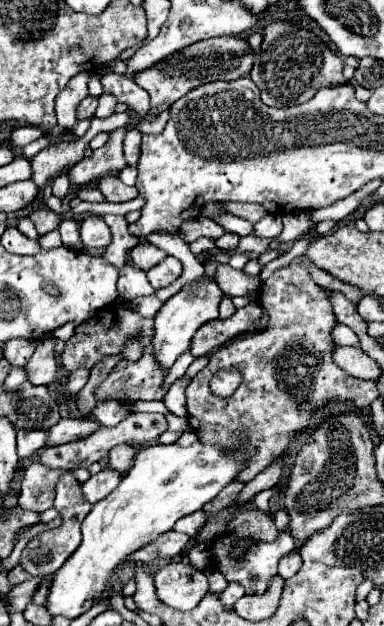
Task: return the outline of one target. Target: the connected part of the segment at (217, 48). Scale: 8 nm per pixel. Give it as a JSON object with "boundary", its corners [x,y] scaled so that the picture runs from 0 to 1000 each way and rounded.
{"boundary":[[[549,61],[529,67],[508,67],[466,83],[456,83],[445,93],[430,93],[424,99],[404,102],[393,112],[372,112],[372,118],[352,121],[352,131],[388,147],[393,158],[393,174],[388,181],[359,193],[346,206],[336,208],[326,217],[326,256],[341,267],[357,267],[365,249],[367,224],[372,214],[359,208],[359,200],[372,193],[406,187],[424,176],[435,176],[456,160],[482,153],[492,144],[560,131],[560,128],[607,128],[648,118],[659,105],[659,80],[648,77],[643,64],[633,61]]]}

